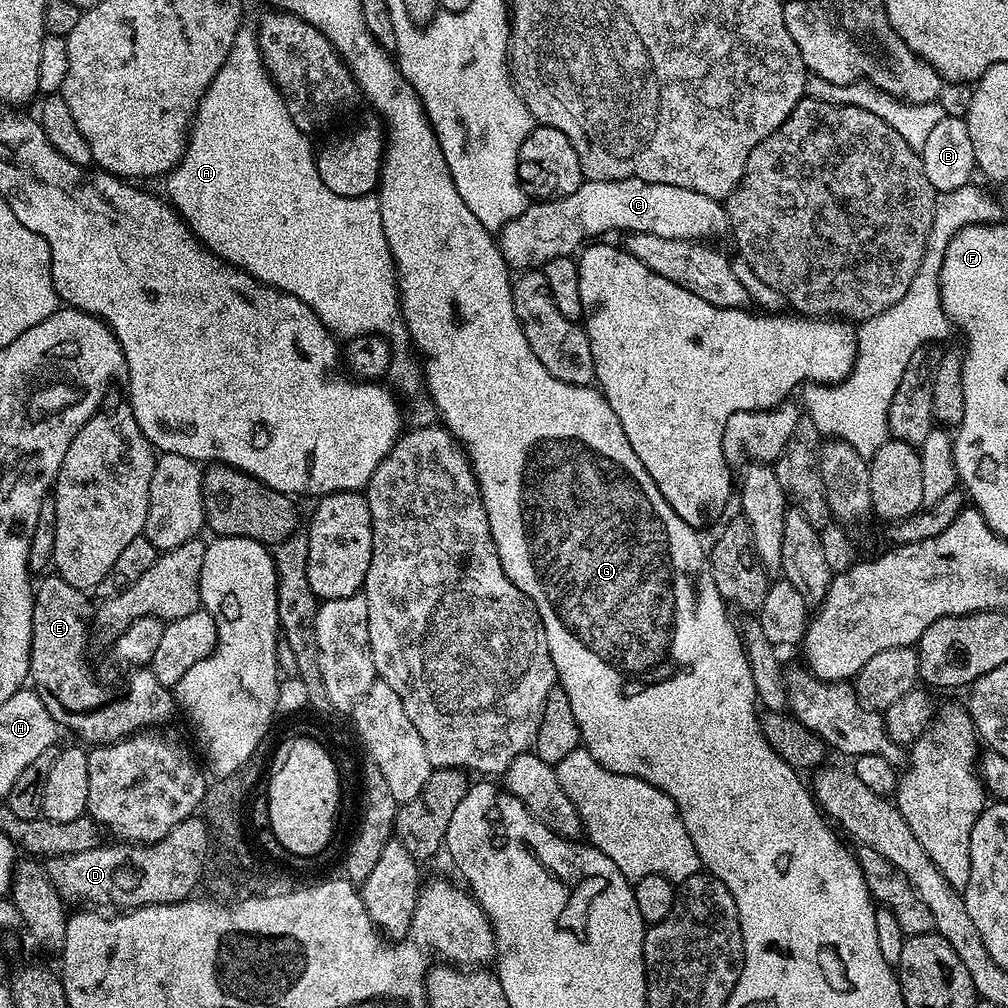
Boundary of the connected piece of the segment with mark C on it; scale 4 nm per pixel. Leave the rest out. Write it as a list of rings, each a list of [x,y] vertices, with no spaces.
[[[585,180],[574,194],[529,203],[524,212],[518,214],[518,218],[499,230],[498,243],[509,269],[536,270],[559,256],[572,256],[585,242],[603,237],[600,235],[611,228],[616,232],[624,232],[623,234],[645,232],[658,234],[662,238],[697,242],[712,242],[715,236],[727,237],[730,232],[727,207],[714,198],[706,198],[706,194],[698,194],[698,190],[686,190],[682,186],[666,186],[645,180]]]

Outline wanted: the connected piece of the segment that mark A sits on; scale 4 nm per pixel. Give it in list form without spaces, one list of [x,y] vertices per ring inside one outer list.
[[[242,26],[234,38],[234,46],[230,46],[230,54],[226,54],[226,62],[222,62],[222,68],[218,70],[218,74],[214,74],[214,80],[210,82],[206,94],[200,100],[199,108],[196,109],[194,127],[188,138],[188,146],[184,149],[184,157],[171,172],[167,173],[166,179],[163,181],[163,183],[165,182],[164,188],[168,191],[169,197],[167,196],[167,199],[170,201],[171,207],[182,217],[184,223],[192,229],[193,237],[203,247],[205,244],[208,250],[219,256],[221,260],[225,260],[227,264],[233,264],[236,268],[243,268],[255,280],[260,280],[263,284],[269,284],[272,288],[278,288],[294,298],[306,302],[306,306],[310,306],[310,310],[314,310],[314,314],[318,314],[318,318],[328,327],[333,336],[337,338],[380,336],[387,340],[392,351],[386,377],[387,383],[393,389],[401,388],[410,399],[416,400],[419,398],[420,392],[422,396],[423,367],[421,361],[414,355],[414,345],[408,339],[408,327],[404,325],[404,315],[400,309],[400,289],[396,275],[396,264],[392,261],[390,246],[386,242],[386,234],[382,230],[382,210],[379,199],[372,194],[367,196],[339,196],[330,191],[318,174],[314,147],[312,148],[312,144],[308,140],[311,139],[305,133],[300,132],[298,126],[294,126],[288,113],[288,105],[280,97],[276,83],[268,77],[268,71],[264,69],[264,63],[256,45],[255,27]]]

